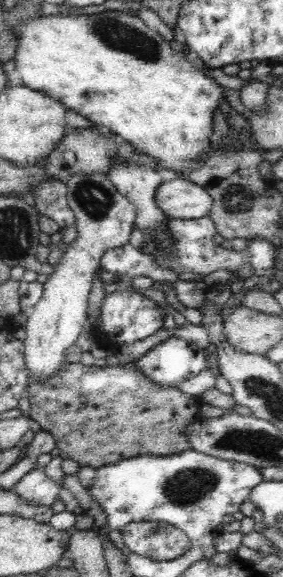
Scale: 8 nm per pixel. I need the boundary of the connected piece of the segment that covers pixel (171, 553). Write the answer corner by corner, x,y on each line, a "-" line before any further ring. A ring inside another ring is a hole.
159,520
126,523
122,541
133,553
154,560
172,560
189,549
185,532

